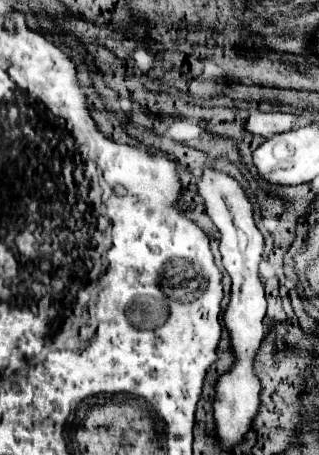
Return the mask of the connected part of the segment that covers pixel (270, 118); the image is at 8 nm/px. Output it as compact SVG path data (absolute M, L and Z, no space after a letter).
M252 113L248 119L246 129L256 135L276 135L282 131L290 131L296 125L296 115L294 113Z

